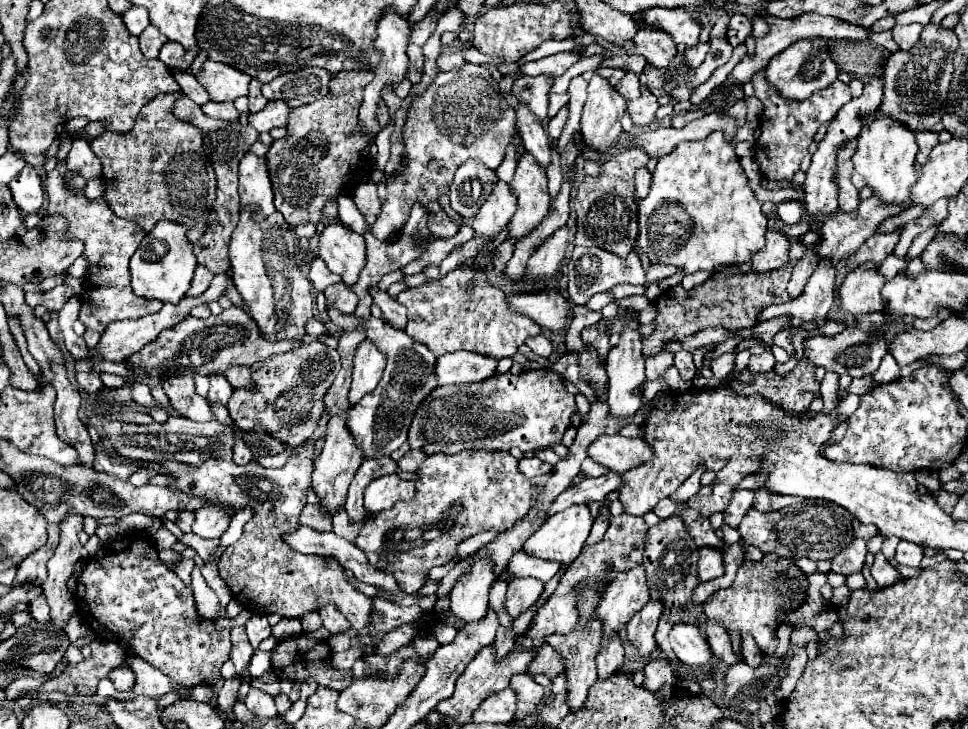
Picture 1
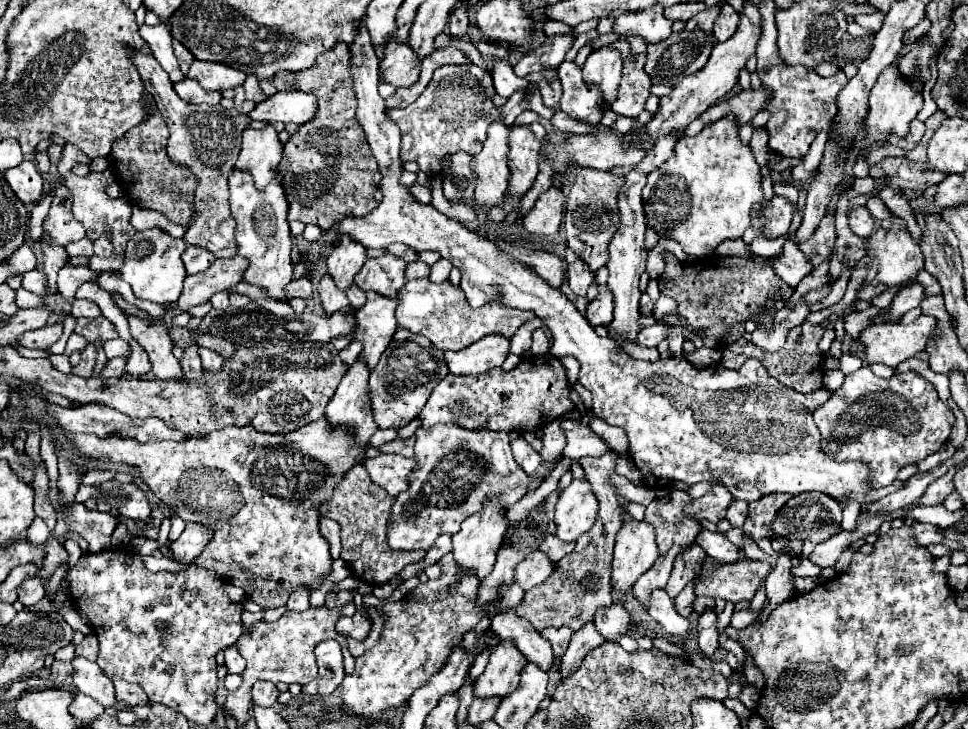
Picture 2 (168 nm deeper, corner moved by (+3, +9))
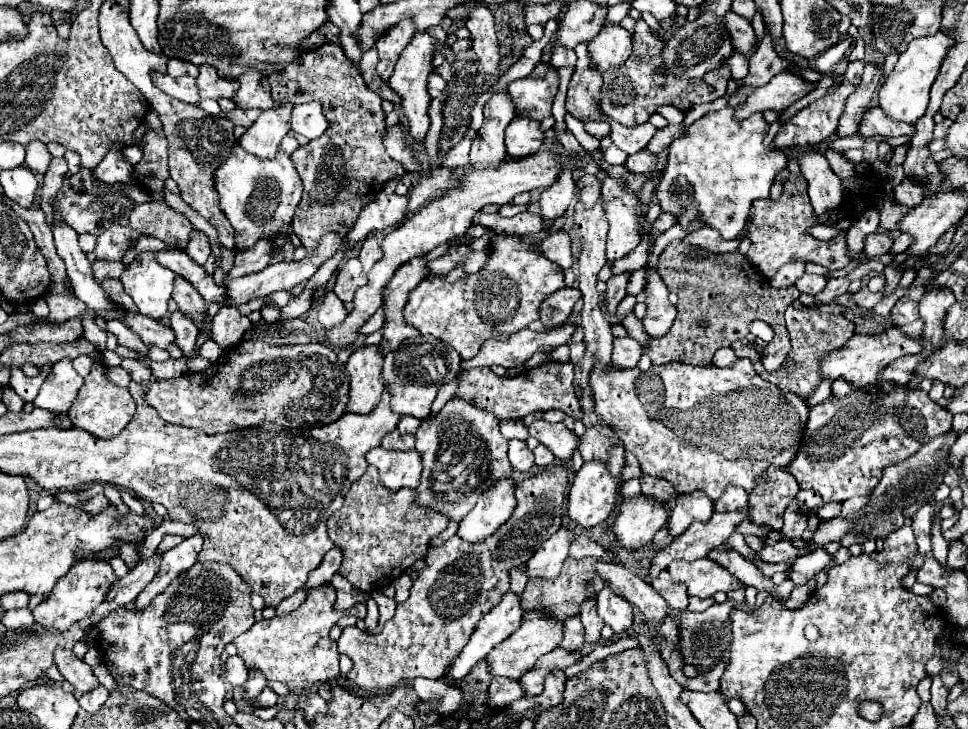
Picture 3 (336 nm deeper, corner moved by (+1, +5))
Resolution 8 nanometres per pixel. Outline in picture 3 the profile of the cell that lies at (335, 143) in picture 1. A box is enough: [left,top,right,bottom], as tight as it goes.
[269,45,405,255]

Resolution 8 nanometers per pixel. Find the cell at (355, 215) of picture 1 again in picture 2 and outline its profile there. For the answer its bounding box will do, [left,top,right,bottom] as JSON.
[389,65,553,171]

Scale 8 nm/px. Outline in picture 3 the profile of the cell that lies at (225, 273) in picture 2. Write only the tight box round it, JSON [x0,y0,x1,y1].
[229,241,271,277]

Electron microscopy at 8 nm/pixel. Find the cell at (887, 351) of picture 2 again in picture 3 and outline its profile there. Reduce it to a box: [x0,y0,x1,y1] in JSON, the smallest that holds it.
[819,327,921,387]

